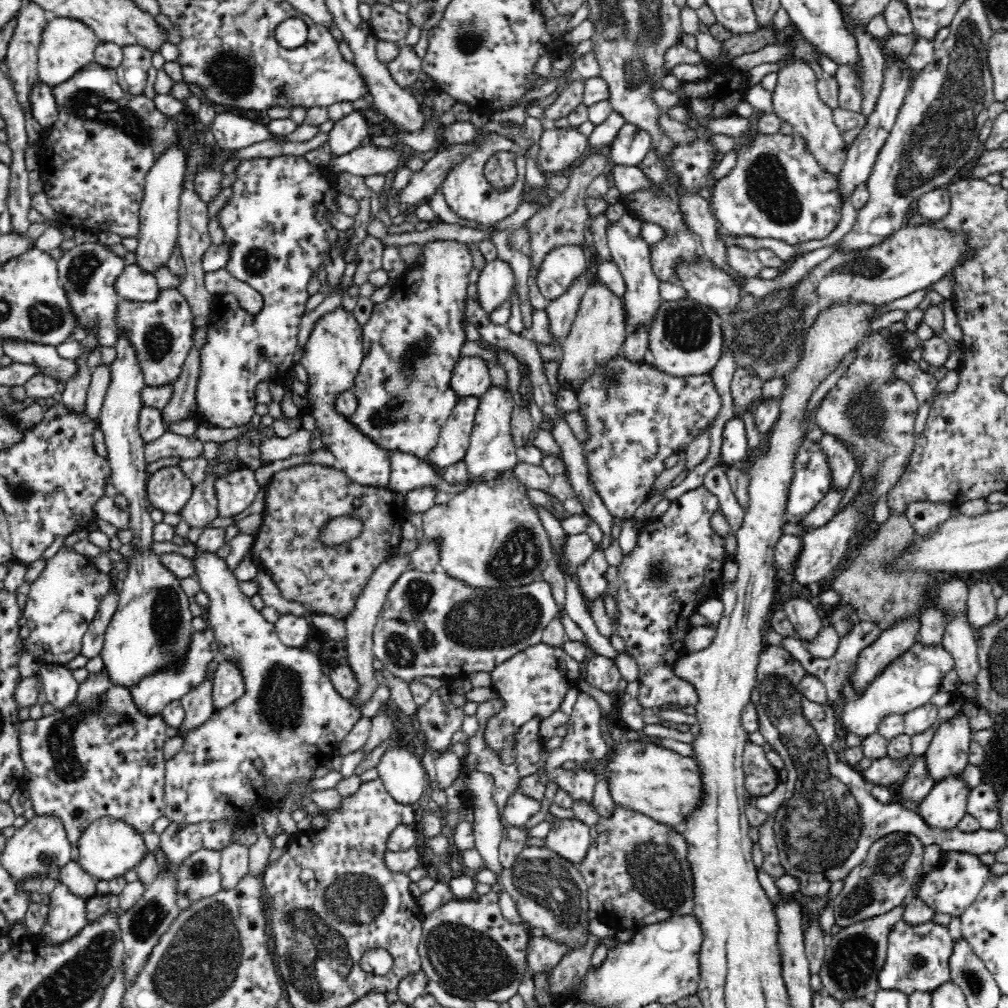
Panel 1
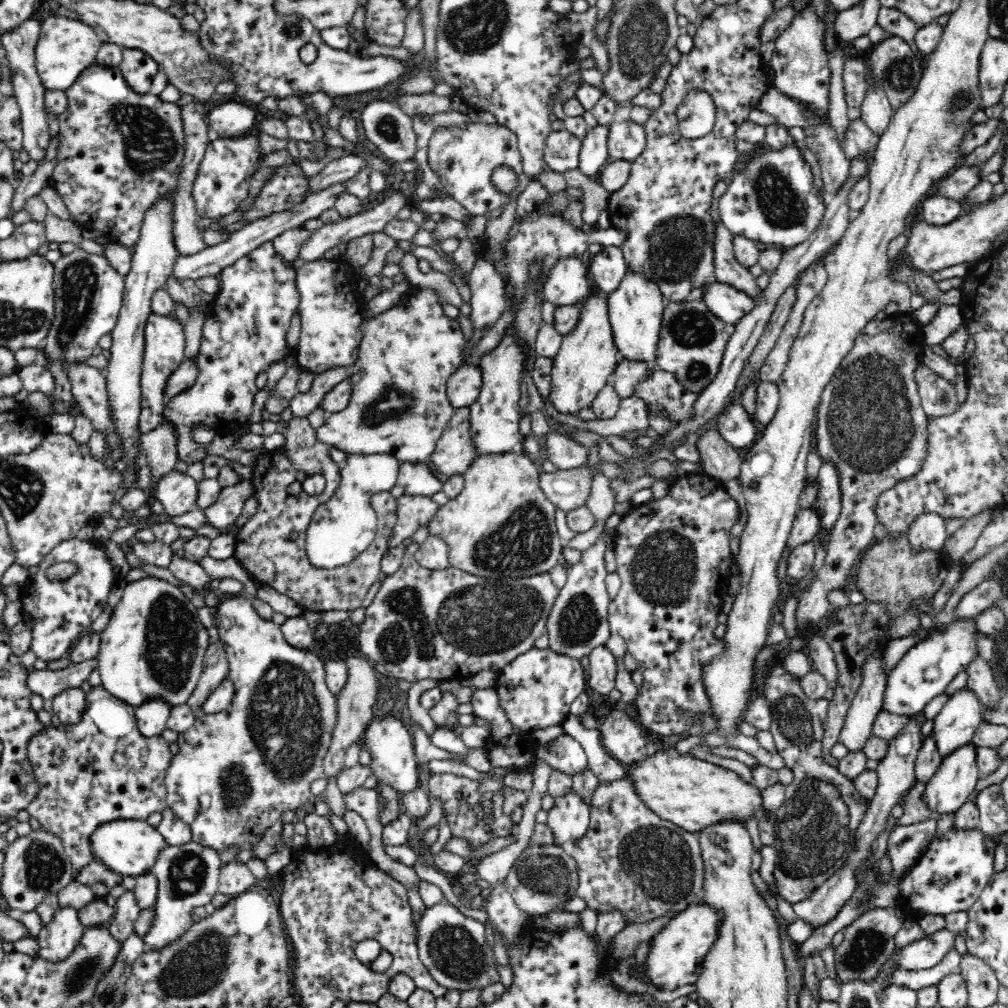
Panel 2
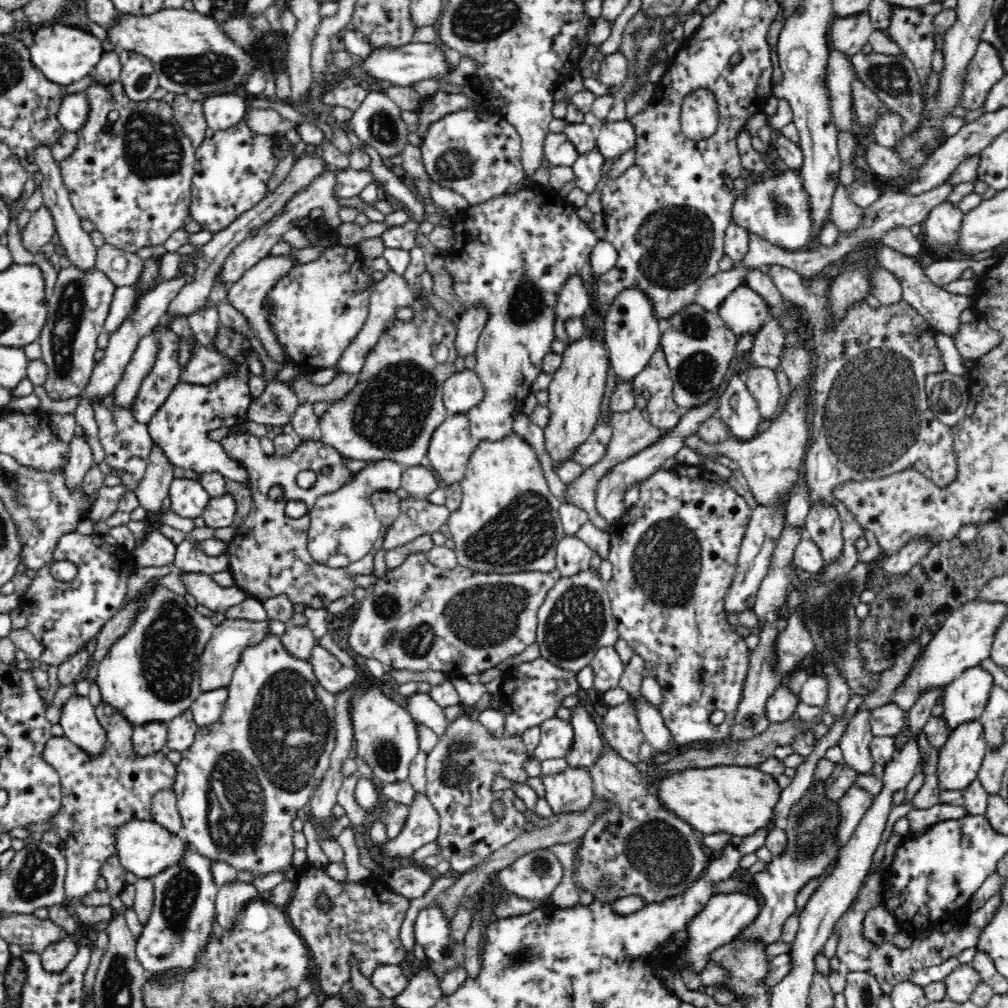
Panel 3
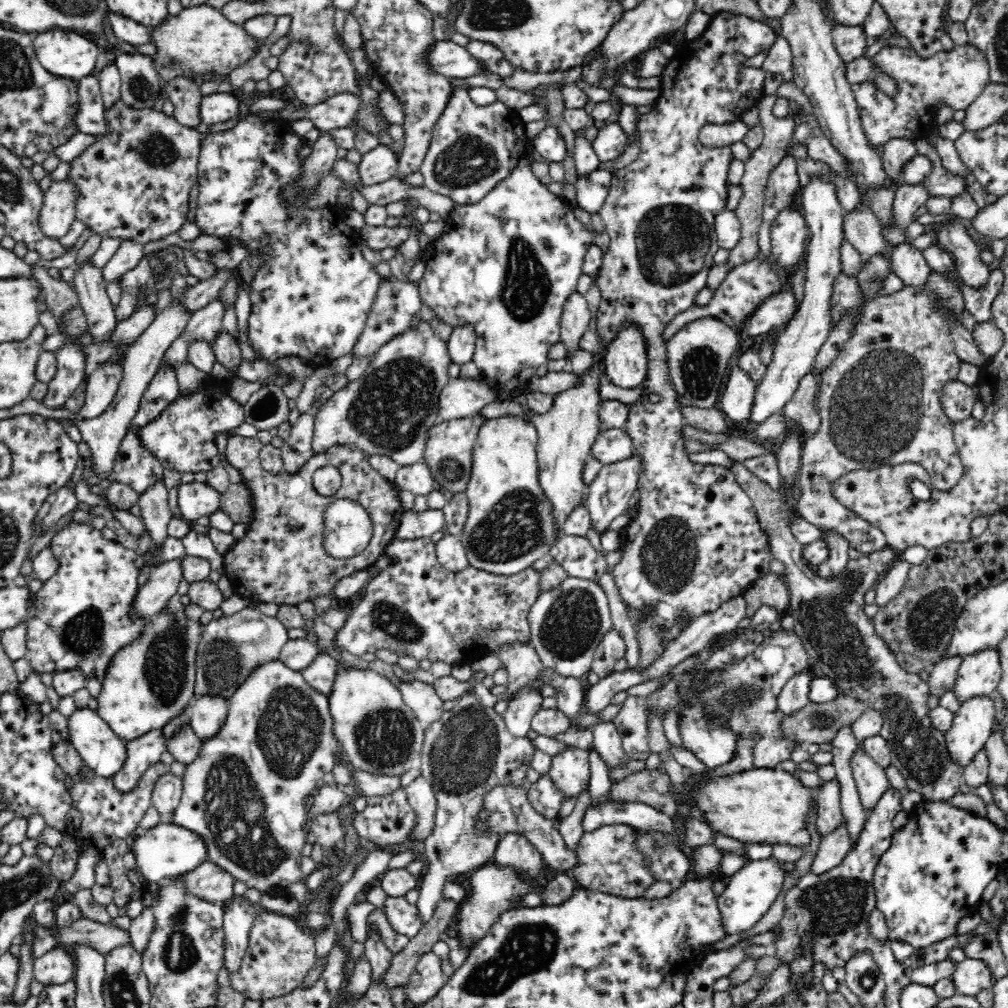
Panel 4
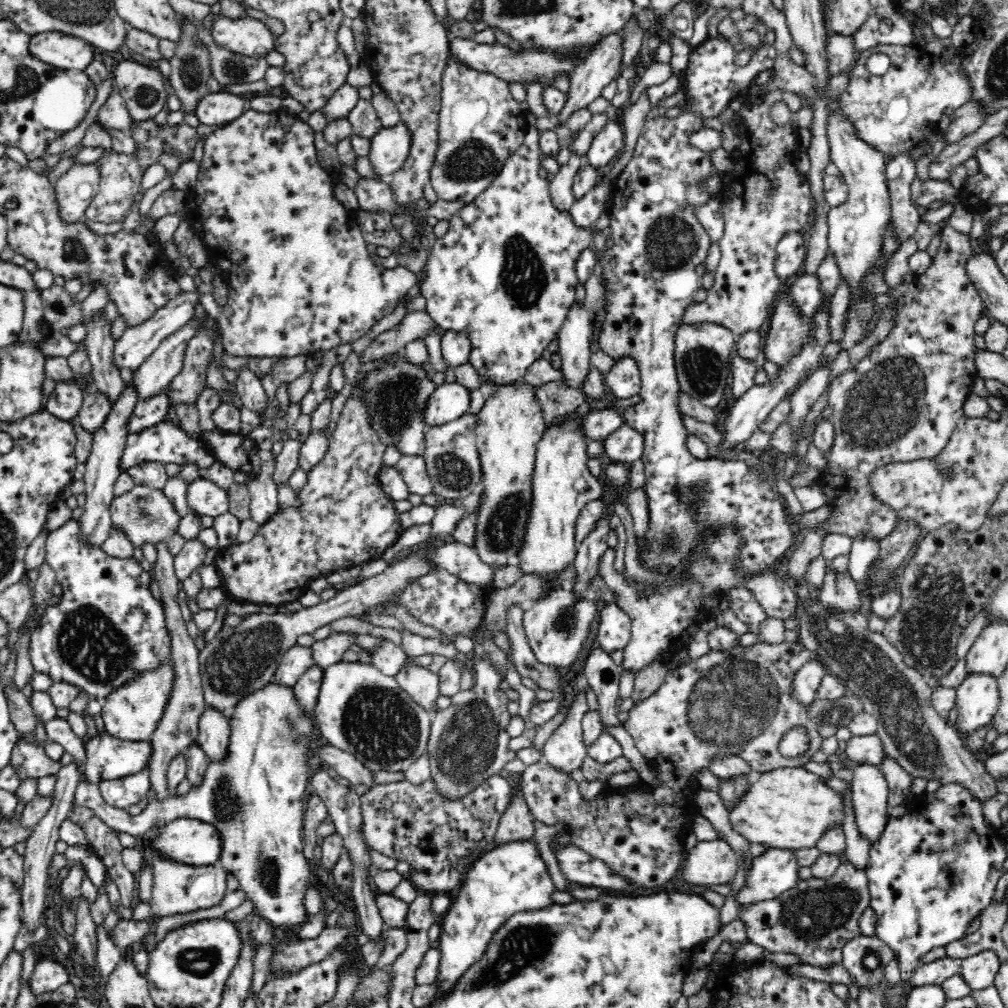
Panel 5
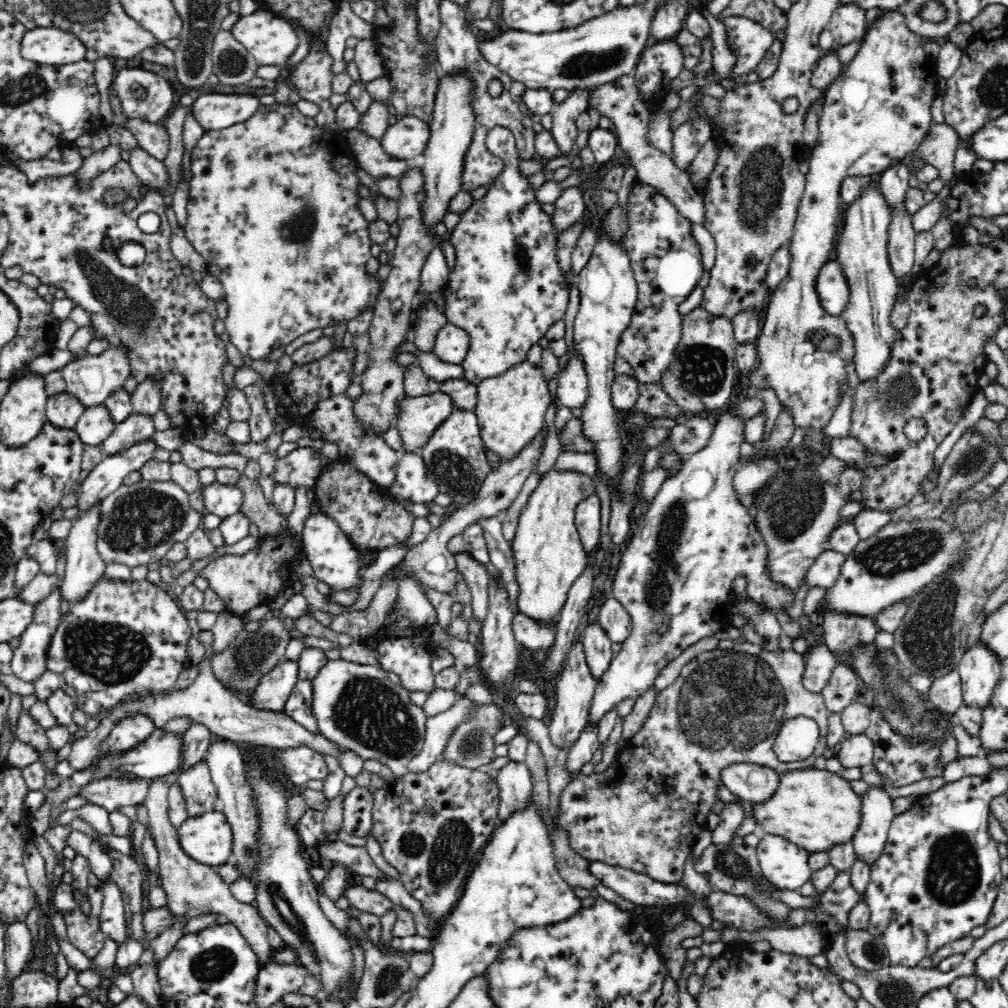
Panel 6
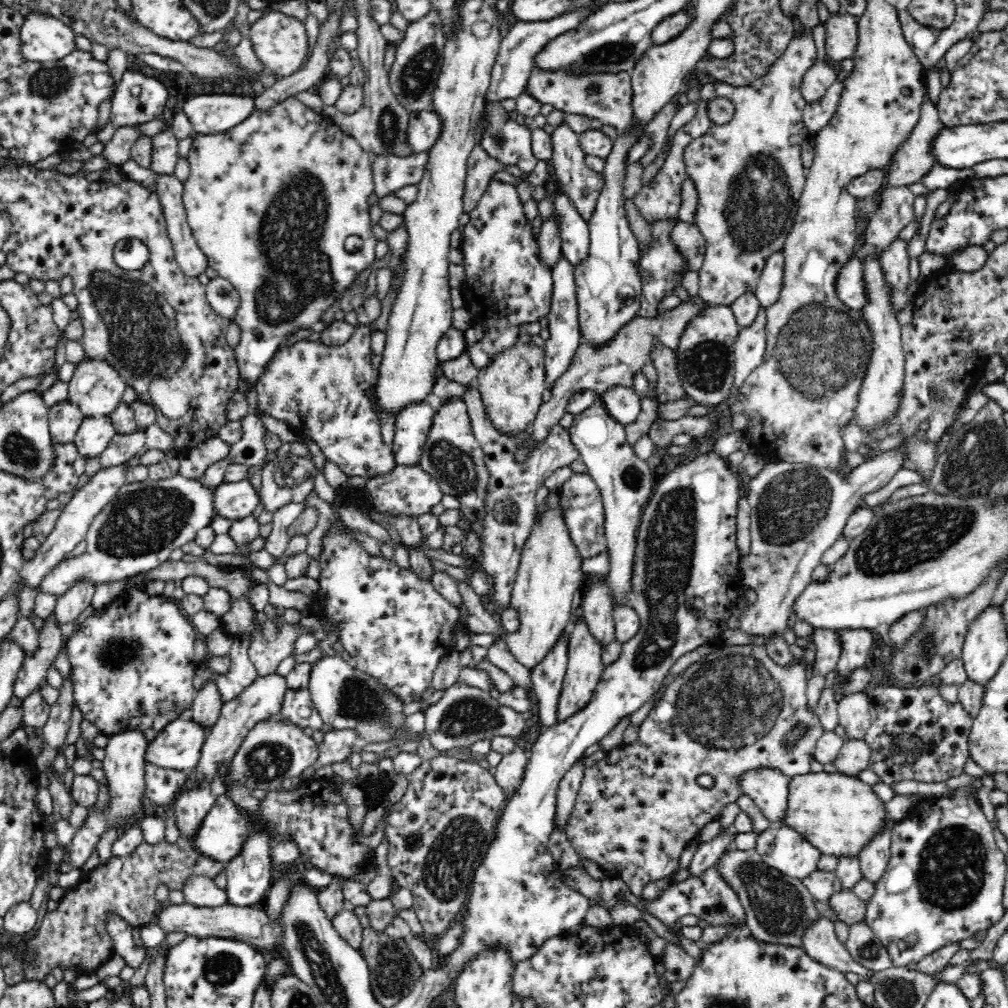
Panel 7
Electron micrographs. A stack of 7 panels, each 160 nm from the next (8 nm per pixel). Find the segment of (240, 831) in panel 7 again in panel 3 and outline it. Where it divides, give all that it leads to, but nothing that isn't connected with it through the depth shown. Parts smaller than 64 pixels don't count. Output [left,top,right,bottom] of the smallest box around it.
[112,819,186,879]

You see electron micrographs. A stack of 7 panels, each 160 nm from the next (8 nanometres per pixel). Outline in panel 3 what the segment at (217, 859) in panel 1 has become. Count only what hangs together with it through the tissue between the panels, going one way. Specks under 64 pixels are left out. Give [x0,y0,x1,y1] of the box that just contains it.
[136,843,219,976]

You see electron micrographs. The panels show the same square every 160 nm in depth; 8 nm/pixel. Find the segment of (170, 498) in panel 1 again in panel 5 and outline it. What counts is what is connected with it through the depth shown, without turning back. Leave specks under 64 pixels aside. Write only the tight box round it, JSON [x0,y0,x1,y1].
[186,478,228,516]

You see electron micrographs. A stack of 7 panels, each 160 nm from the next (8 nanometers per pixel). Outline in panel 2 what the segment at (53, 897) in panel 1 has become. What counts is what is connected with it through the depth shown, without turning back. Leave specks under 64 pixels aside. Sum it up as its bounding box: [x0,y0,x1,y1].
[36,904,85,960]

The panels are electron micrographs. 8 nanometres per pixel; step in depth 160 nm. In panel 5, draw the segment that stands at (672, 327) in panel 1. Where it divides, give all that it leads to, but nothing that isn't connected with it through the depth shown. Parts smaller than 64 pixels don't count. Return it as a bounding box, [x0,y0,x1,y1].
[674,323,735,407]

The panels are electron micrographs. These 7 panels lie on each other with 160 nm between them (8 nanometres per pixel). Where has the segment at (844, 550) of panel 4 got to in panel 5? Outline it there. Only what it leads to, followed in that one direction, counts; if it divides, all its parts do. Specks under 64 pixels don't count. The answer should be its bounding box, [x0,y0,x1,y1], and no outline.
[818,567,861,611]

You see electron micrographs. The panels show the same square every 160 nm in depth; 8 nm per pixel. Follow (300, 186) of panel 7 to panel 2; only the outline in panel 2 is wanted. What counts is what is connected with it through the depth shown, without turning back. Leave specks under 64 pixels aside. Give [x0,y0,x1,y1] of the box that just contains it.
[192,135,365,375]

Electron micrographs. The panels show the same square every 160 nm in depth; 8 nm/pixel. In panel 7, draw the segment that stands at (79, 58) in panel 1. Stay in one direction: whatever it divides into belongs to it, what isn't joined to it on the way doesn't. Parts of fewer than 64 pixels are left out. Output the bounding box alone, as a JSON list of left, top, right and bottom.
[19,13,77,62]

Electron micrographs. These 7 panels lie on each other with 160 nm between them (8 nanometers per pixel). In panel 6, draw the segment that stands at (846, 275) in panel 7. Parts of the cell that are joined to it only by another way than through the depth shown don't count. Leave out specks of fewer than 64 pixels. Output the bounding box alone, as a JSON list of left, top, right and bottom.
[816,261,850,316]

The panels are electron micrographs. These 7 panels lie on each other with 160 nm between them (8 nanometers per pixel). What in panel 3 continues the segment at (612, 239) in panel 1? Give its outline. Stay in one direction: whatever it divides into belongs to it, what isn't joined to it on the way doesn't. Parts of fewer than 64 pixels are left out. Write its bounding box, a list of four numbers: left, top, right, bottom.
[602,288,663,380]

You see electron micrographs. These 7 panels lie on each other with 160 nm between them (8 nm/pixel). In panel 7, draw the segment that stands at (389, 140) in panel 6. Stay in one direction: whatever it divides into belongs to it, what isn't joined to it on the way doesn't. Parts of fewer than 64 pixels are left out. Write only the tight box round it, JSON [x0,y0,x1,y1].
[406,111,442,154]

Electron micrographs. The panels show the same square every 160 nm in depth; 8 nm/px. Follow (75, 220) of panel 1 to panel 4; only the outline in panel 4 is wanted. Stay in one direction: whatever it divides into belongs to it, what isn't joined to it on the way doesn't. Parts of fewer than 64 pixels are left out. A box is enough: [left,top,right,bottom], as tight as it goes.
[64,98,202,246]

